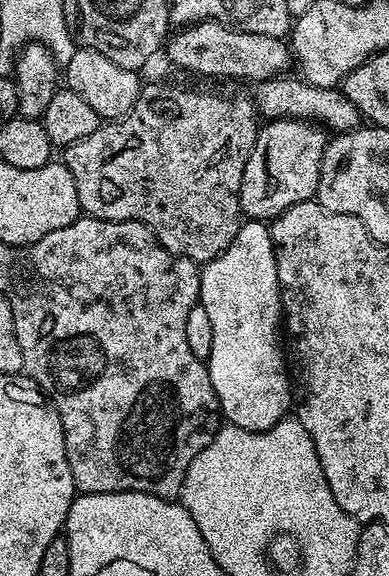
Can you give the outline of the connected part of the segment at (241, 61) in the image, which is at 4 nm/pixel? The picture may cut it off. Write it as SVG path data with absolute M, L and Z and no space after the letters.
M218 19L202 20L196 24L188 24L170 33L165 44L165 56L172 60L179 68L187 72L196 72L199 76L216 76L219 80L255 80L262 82L282 77L287 67L292 67L293 57L288 41L278 36L257 34L256 32L242 32L238 26L220 22Z

